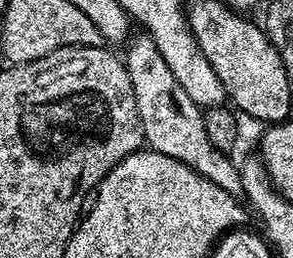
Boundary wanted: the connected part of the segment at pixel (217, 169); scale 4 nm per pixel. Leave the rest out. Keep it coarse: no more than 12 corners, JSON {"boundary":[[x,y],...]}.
{"boundary":[[148,34],[123,56],[145,143],[240,197],[241,169]]}

